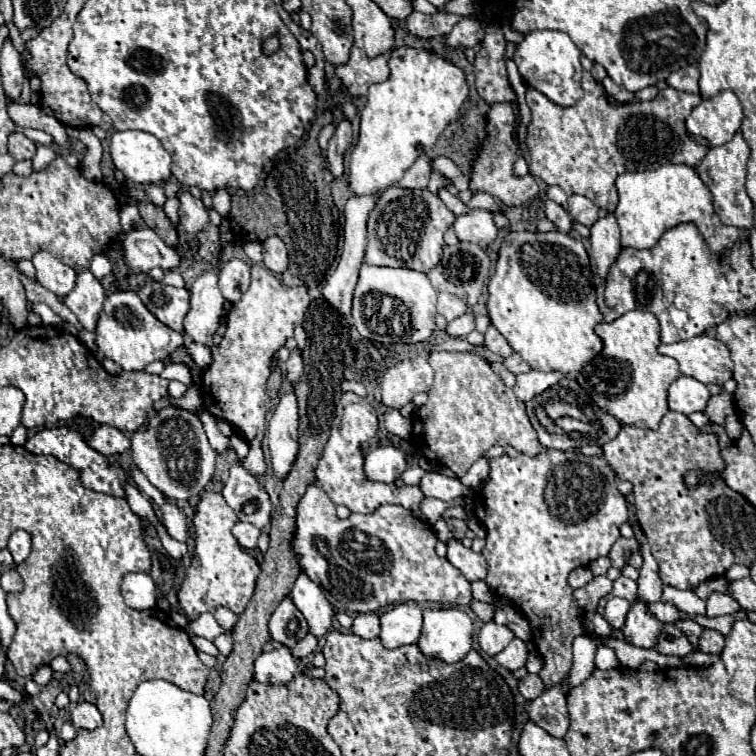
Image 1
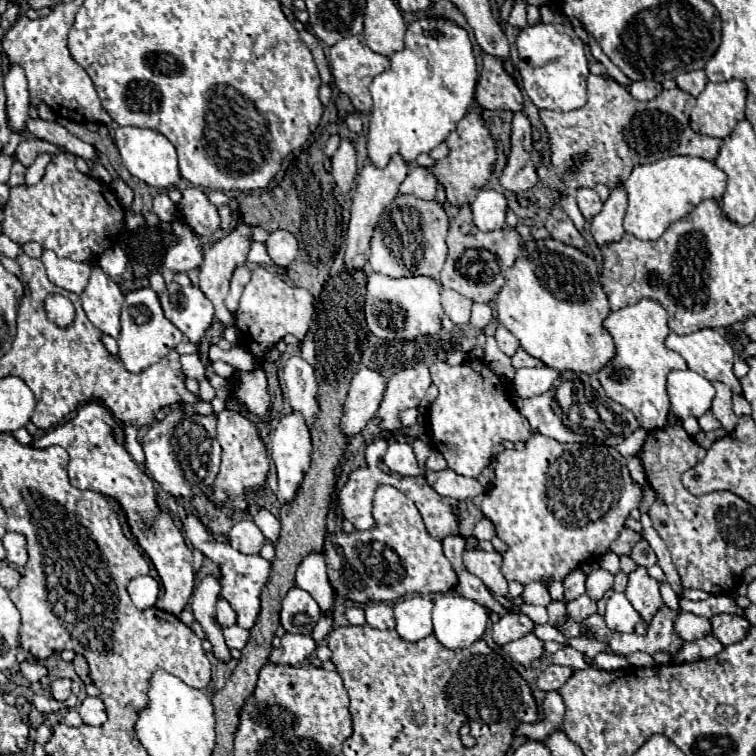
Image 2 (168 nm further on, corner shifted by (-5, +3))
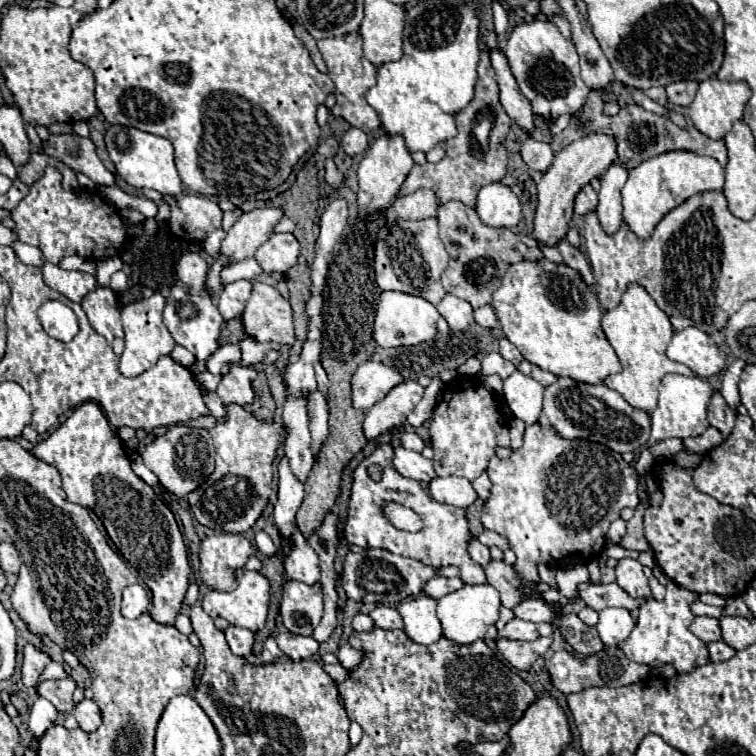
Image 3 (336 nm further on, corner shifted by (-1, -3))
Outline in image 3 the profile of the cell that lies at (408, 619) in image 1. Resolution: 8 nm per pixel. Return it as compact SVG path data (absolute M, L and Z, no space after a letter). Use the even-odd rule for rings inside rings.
M430 596L410 598L398 604L406 634L418 644L434 644L442 638L440 620L436 618L436 600Z

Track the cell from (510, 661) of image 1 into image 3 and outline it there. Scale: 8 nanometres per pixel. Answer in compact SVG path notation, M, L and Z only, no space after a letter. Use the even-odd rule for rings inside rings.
M498 638L496 640L498 650L502 656L518 670L530 670L532 662L538 656L544 656L544 652L550 648L552 640L550 638L538 638L534 642L520 642L520 640L510 640L510 638Z

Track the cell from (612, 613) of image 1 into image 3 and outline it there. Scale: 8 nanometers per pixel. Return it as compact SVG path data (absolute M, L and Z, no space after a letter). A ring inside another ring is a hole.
M606 608L600 612L596 630L606 646L620 646L632 632L634 620L626 608Z

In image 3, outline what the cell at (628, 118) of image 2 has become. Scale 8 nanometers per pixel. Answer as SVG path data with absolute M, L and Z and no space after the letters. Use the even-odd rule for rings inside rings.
M592 90L580 120L588 122L586 128L590 132L606 132L606 134L612 134L616 138L616 142L618 142L618 162L622 162L628 170L638 166L642 160L648 160L648 158L652 158L656 154L662 154L662 152L668 152L668 150L692 150L696 154L716 158L722 166L726 166L726 162L728 162L726 144L722 140L712 140L698 130L688 132L684 128L678 128L676 124L668 122L664 116L658 116L654 112L646 112L642 106L626 106L616 116L604 116L602 106L604 104L602 104L600 92Z

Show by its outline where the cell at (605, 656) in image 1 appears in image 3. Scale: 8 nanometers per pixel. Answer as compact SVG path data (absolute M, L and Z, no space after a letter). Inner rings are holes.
M670 580L666 584L666 598L662 602L648 600L640 606L640 616L636 620L636 626L628 636L628 640L620 646L624 654L634 662L652 668L652 674L658 674L658 668L664 664L672 664L678 674L694 672L698 666L706 664L708 648L696 634L690 632L690 624L694 620L690 606L696 600L698 600L696 592L680 588L680 584Z

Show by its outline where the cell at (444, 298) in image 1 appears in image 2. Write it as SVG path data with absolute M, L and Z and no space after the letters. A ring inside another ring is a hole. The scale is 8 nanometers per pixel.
M442 290L442 308L454 324L468 324L472 302L454 290Z

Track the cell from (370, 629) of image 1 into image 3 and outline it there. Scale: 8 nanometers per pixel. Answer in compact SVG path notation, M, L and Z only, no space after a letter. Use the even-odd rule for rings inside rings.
M378 606L376 610L370 612L372 620L376 622L378 628L382 630L392 630L392 628L404 628L404 622L400 620L400 614L394 606Z

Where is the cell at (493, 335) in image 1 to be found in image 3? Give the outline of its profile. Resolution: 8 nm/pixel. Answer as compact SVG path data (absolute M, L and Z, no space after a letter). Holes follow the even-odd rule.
M502 338L502 340L500 340L500 354L502 354L506 360L514 362L516 366L524 360L524 358L522 358L522 354L518 352L518 348L516 348L508 338Z

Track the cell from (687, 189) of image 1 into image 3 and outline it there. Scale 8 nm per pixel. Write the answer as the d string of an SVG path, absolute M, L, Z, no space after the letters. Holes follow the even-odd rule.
M672 150L660 156L652 156L630 170L628 180L622 188L624 222L630 226L634 234L638 234L640 238L648 238L666 212L670 212L686 198L698 192L722 190L722 186L724 186L724 168L712 156L700 156L688 150Z

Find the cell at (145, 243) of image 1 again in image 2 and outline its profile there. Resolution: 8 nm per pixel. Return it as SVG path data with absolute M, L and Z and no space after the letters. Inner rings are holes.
M190 234L190 236L182 238L182 244L170 246L164 252L162 266L170 268L170 270L192 270L192 268L200 266L200 262L202 262L200 256L202 256L202 252L198 246L198 238L194 234Z

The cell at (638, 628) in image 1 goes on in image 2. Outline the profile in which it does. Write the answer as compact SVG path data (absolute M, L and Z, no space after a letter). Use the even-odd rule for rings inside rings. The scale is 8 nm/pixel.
M638 566L630 576L628 576L628 588L626 588L626 598L632 602L634 610L642 616L642 620L648 624L652 622L652 614L660 610L662 598L658 592L658 582L652 580L646 572L646 568Z

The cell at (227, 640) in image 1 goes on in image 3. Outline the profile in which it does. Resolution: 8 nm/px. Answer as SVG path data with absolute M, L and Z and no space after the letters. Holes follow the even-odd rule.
M228 626L228 630L224 634L226 634L226 640L230 644L230 650L236 656L250 656L252 654L252 646L254 646L254 632L252 630Z

